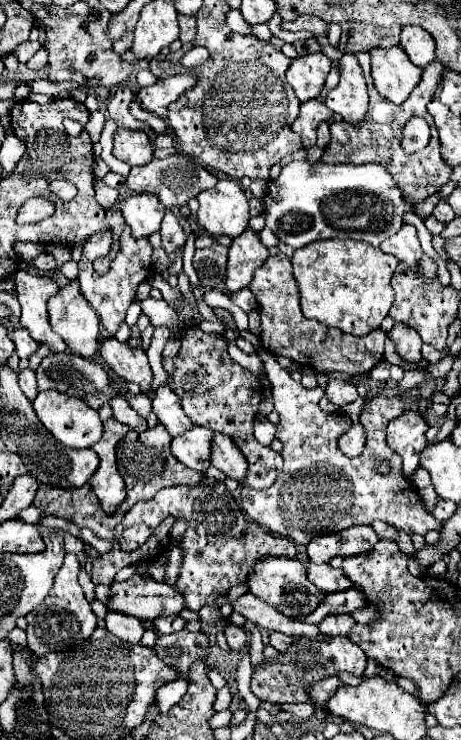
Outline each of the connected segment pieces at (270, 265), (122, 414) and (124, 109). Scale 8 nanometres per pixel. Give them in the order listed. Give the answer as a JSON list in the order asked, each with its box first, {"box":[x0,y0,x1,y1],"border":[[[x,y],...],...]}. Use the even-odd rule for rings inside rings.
[{"box":[250,252,386,374],"border":[[[282,252],[270,256],[254,272],[250,290],[260,304],[260,318],[262,318],[260,338],[262,346],[268,348],[268,352],[292,358],[294,362],[314,368],[318,372],[346,372],[346,374],[366,374],[382,360],[386,334],[380,328],[358,338],[304,318],[300,310],[298,284],[296,280],[292,280],[292,264]]]},{"box":[110,396,148,432],"border":[[[124,396],[112,400],[110,408],[114,410],[114,420],[118,420],[120,424],[126,424],[130,430],[134,430],[134,432],[144,432],[144,430],[148,428],[148,426],[146,426],[146,420],[144,420],[136,410],[132,410],[132,408],[128,406],[128,402],[126,402]]]},{"box":[107,86,156,142],"border":[[[124,86],[124,90],[116,90],[107,105],[108,115],[120,127],[144,130],[150,136],[150,140],[154,142],[156,134],[154,134],[152,126],[148,126],[147,123],[135,119],[130,114],[129,103],[131,103],[133,98],[134,92],[128,86]]]}]

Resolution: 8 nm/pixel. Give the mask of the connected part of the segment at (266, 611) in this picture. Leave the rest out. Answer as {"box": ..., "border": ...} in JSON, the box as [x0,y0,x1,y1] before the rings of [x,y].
{"box":[232,592,318,636],"border":[[[250,592],[240,596],[232,602],[234,610],[242,614],[248,622],[266,628],[266,630],[278,630],[288,636],[318,636],[318,626],[306,624],[302,620],[292,620],[284,616],[282,612],[276,612],[270,604],[264,604],[264,600],[252,596]]]}

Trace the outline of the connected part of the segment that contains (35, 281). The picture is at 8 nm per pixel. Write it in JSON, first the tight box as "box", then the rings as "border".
{"box":[16,270,68,352],"border":[[[18,270],[16,292],[22,306],[22,316],[20,316],[22,328],[26,328],[32,338],[40,340],[40,344],[46,344],[52,352],[66,352],[68,348],[64,340],[50,328],[46,312],[48,296],[54,296],[58,292],[56,280],[48,276],[36,276],[26,270]]]}

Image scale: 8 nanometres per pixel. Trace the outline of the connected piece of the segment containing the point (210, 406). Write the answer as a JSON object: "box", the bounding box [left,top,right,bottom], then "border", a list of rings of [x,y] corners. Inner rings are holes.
{"box":[164,326,282,490],"border":[[[188,326],[180,330],[180,340],[182,346],[178,356],[164,360],[164,368],[170,376],[168,386],[180,396],[182,408],[194,424],[228,434],[246,456],[248,472],[242,478],[242,486],[258,490],[268,488],[282,472],[282,456],[272,452],[272,448],[258,444],[252,434],[252,424],[262,400],[258,378],[228,356],[226,340],[222,336],[206,334],[198,326]]]}

